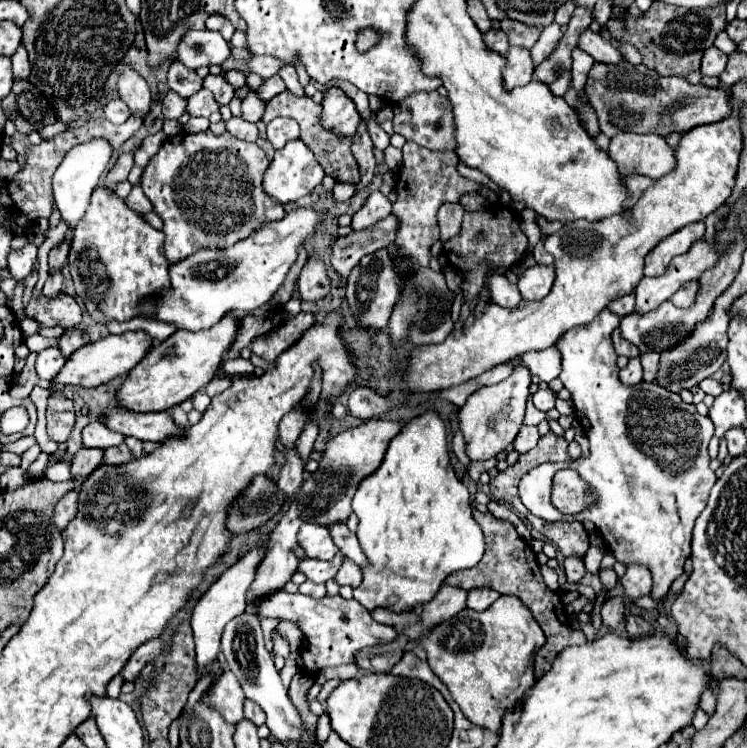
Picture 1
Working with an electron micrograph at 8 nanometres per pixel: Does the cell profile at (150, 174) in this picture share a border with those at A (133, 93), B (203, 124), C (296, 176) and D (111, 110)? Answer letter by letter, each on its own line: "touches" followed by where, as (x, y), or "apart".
A: apart
B: touches (195, 132)
C: touches (266, 191)
D: apart

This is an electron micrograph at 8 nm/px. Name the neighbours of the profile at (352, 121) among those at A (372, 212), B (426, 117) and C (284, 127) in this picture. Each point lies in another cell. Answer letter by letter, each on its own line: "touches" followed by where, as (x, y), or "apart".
A: apart
B: apart
C: apart

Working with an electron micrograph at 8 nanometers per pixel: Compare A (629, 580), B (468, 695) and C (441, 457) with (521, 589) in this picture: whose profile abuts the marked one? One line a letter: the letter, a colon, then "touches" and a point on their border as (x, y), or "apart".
A: apart
B: touches (539, 626)
C: touches (484, 547)

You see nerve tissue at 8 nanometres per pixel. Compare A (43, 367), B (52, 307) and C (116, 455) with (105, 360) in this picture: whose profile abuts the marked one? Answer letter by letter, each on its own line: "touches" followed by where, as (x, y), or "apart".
A: touches (60, 370)
B: apart
C: apart

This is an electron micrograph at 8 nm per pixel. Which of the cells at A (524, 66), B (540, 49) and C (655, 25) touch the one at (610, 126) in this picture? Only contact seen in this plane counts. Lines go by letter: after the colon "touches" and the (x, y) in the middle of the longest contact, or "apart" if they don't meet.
A: apart
B: apart
C: touches (669, 75)

